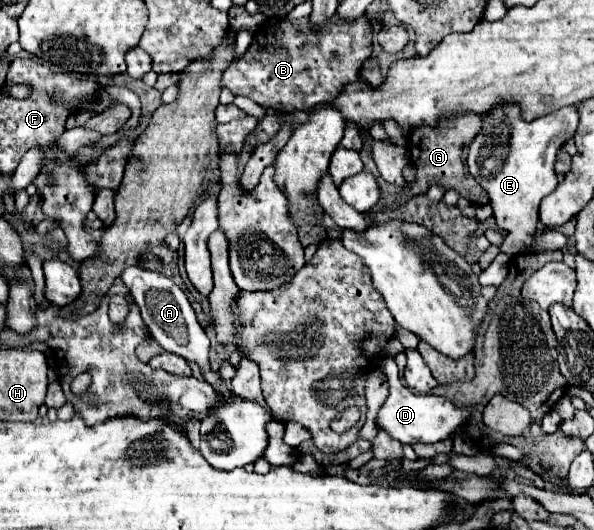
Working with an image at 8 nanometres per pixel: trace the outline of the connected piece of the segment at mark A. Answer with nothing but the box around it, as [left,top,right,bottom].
[120,266,230,400]

